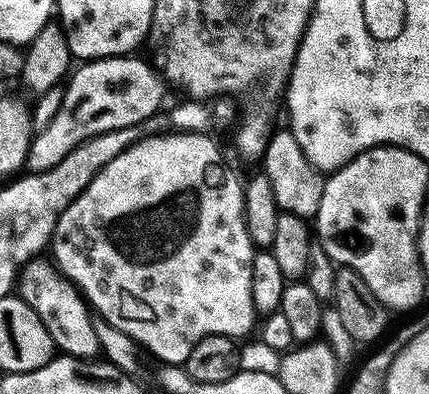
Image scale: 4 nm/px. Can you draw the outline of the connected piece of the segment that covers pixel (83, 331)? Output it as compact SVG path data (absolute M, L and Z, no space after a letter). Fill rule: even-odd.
M31 258L20 268L17 295L35 311L37 318L49 330L60 353L76 358L95 358L100 355L100 333L91 321L92 309L83 293L50 259Z

